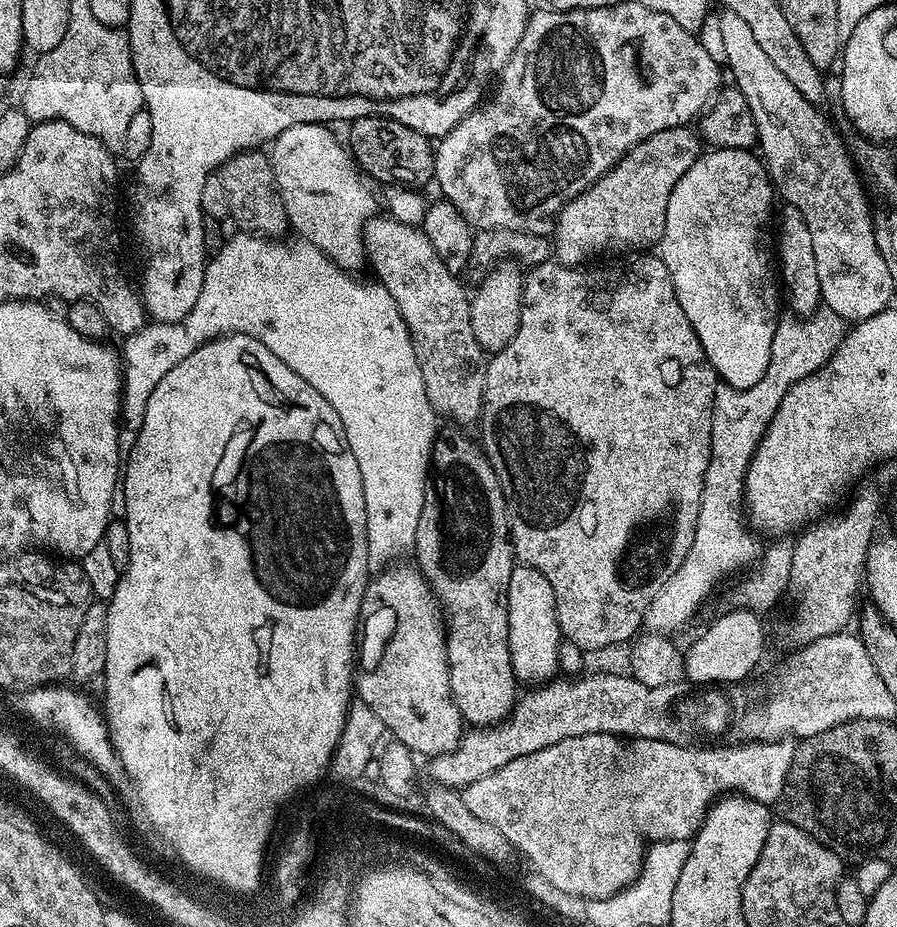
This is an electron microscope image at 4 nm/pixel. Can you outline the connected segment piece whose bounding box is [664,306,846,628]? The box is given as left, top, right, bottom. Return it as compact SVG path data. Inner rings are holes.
M823 306L803 318L785 315L774 330L770 366L766 366L766 374L762 374L762 378L749 388L717 387L712 403L710 462L704 475L702 502L698 506L698 526L694 530L694 542L690 542L690 554L682 558L682 566L678 566L672 579L672 604L664 608L670 627L680 628L690 623L700 603L715 590L719 580L734 575L739 568L757 559L757 537L753 529L746 526L744 502L744 479L752 455L766 434L786 390L790 390L794 382L817 372L836 353L845 331L846 321L834 314L834 310Z

